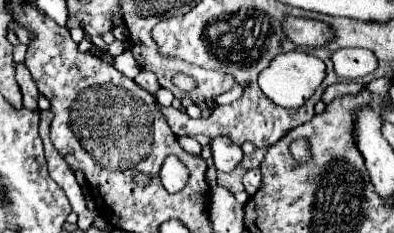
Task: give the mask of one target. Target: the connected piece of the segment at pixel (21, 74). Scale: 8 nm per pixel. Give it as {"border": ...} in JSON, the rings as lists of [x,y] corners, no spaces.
{"border":[[[16,65],[16,81],[18,81],[22,97],[24,97],[24,109],[36,111],[38,109],[38,105],[36,105],[38,89],[36,89],[36,83],[32,81],[32,77],[30,77],[30,71],[26,71],[26,65]]]}

